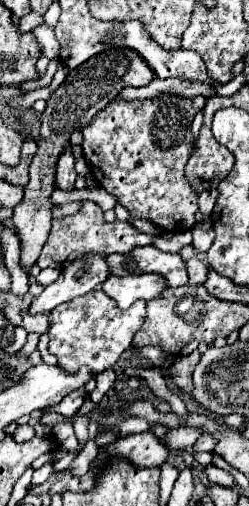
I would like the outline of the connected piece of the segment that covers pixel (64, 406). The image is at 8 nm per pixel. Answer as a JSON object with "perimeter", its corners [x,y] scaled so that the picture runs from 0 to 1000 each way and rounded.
{"perimeter":[[[309,769],[273,779],[237,798],[129,814],[129,826],[165,826],[193,812],[285,824],[313,814],[341,791],[341,769]]]}

